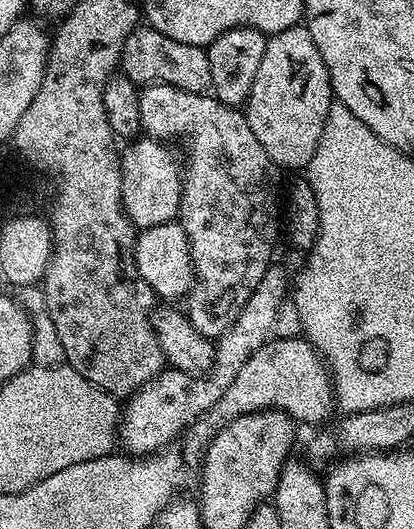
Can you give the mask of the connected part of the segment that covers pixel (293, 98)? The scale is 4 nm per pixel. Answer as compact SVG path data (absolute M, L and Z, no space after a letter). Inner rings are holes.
M298 26L272 33L265 41L263 62L259 62L259 74L255 74L255 86L251 86L243 111L255 138L259 138L259 146L267 150L278 169L308 169L334 102L323 54L319 54L319 46L308 30Z

